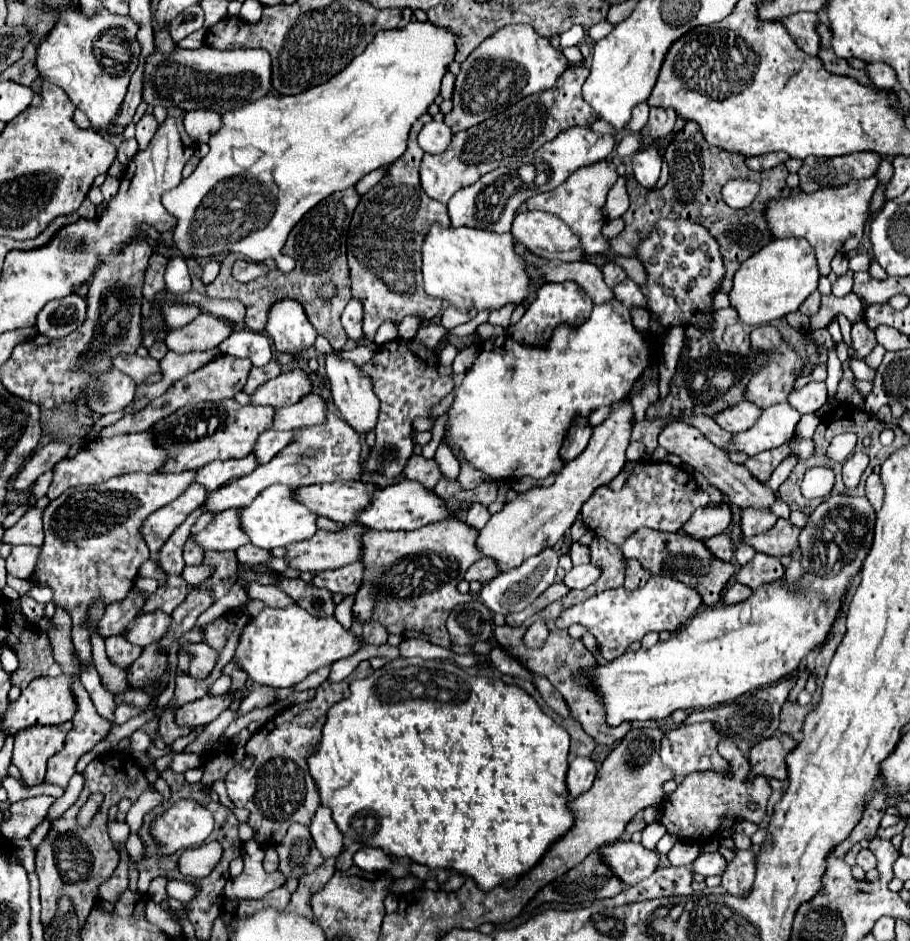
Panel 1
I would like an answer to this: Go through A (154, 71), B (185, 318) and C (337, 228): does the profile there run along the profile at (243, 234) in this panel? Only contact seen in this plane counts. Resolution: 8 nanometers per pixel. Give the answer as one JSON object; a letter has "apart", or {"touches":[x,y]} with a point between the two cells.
{"A":{"touches":[246,103]},"B":"apart","C":{"touches":[310,209]}}

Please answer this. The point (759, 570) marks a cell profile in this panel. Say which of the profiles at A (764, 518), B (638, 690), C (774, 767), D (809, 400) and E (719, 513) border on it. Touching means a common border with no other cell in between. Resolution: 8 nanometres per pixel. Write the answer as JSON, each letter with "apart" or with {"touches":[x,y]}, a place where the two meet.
{"A":"apart","B":{"touches":[768,582]},"C":"apart","D":"apart","E":"apart"}

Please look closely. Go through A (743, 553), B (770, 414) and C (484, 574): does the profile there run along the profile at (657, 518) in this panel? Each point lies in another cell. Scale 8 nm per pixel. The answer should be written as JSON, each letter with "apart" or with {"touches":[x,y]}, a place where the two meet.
{"A":"apart","B":"apart","C":"apart"}

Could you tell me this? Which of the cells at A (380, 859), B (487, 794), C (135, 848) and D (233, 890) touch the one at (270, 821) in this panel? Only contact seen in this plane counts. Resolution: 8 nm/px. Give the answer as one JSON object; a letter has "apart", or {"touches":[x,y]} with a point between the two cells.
{"A":"apart","B":{"touches":[321,733]},"C":"apart","D":{"touches":[258,843]}}

